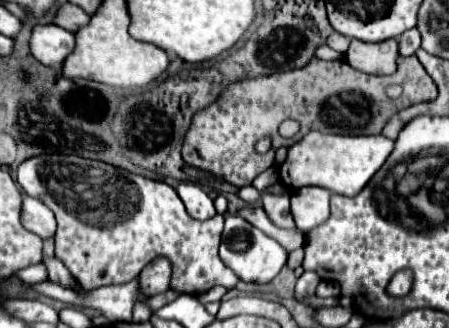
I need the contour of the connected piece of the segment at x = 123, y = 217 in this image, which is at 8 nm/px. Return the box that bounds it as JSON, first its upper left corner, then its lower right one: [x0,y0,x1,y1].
[16,153,240,295]

